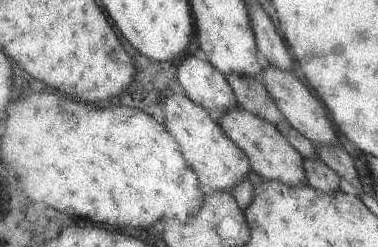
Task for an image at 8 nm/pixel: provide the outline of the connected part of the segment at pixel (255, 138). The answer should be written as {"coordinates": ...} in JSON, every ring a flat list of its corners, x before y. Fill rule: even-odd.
{"coordinates":[[237,107,224,113,219,123,228,136,249,156,252,169,265,180,285,182,285,185,300,186,307,184,303,154,293,147,292,142,270,121,251,113,245,108]]}

